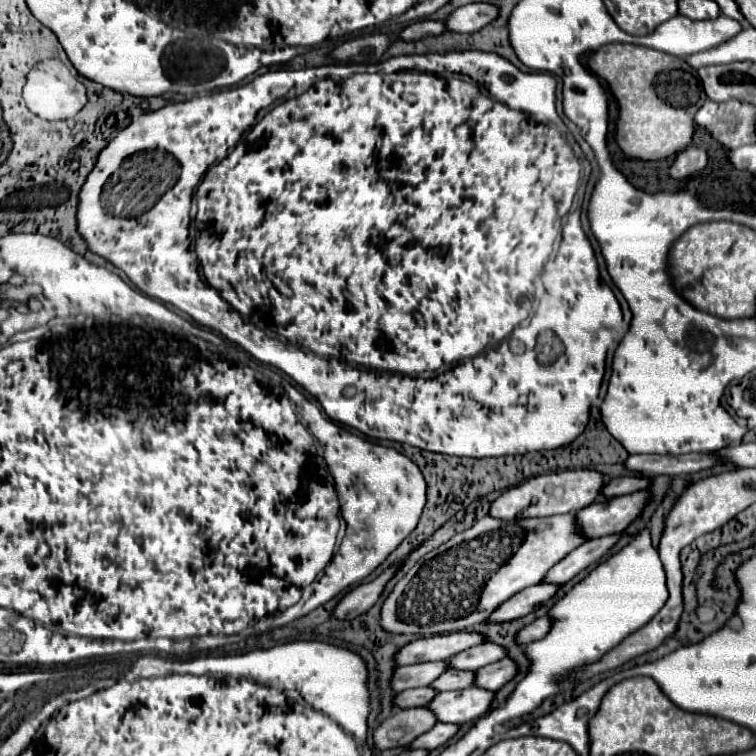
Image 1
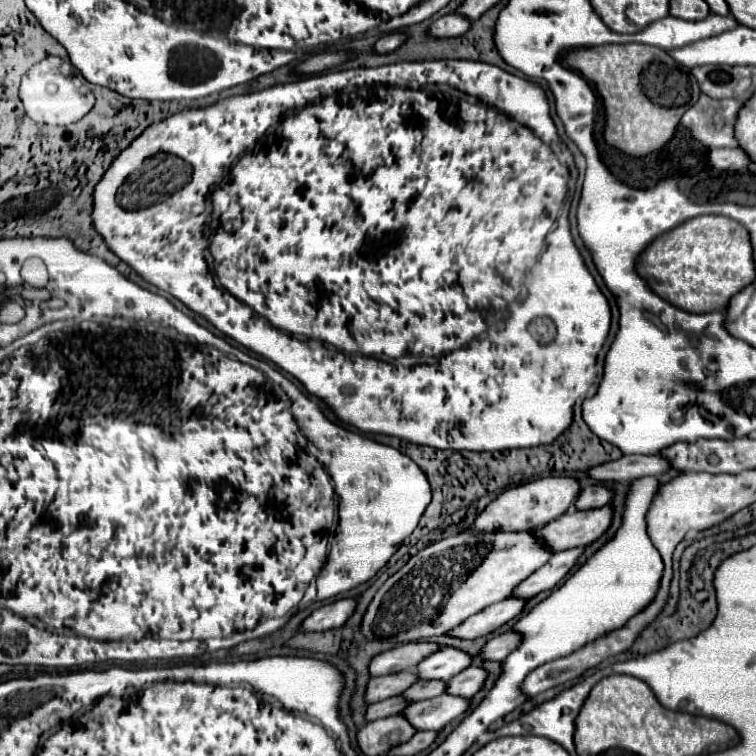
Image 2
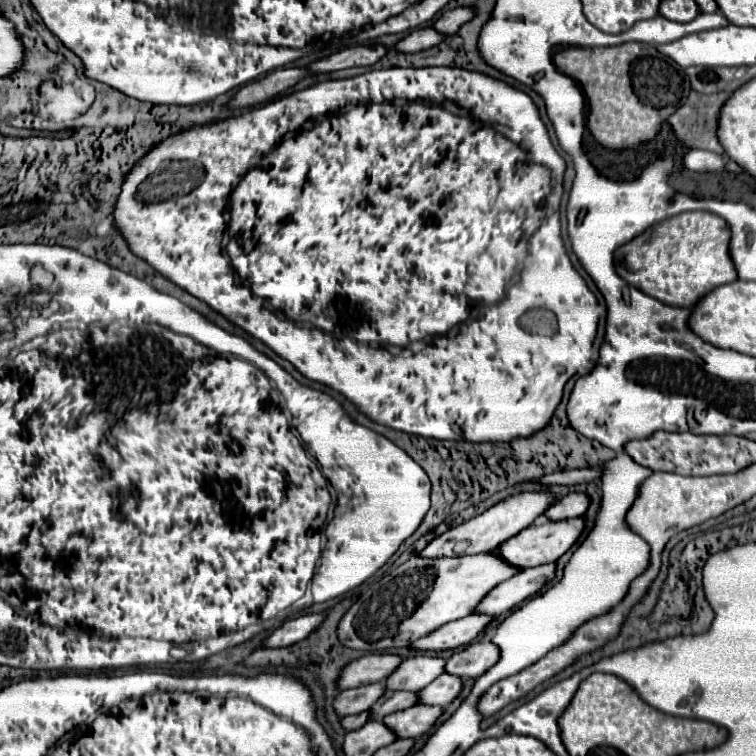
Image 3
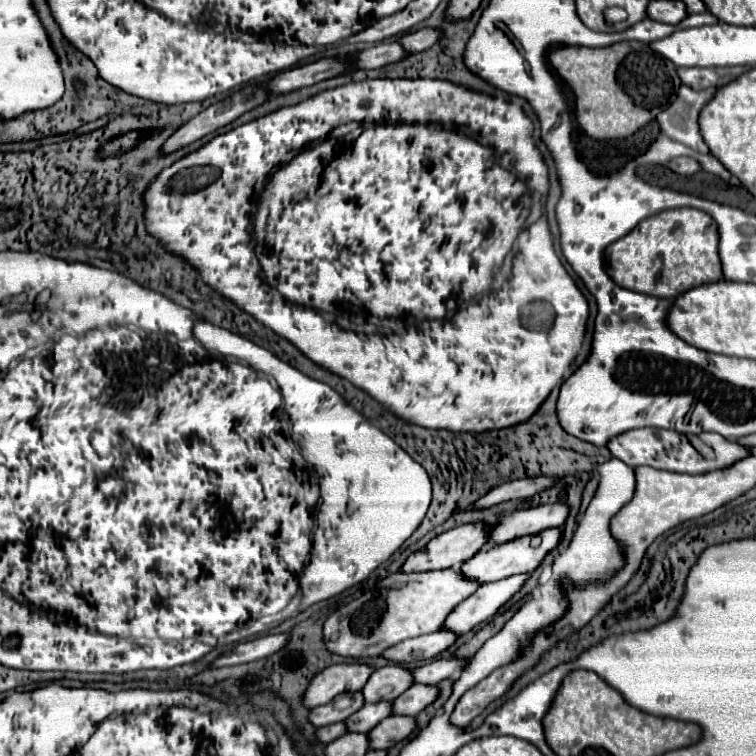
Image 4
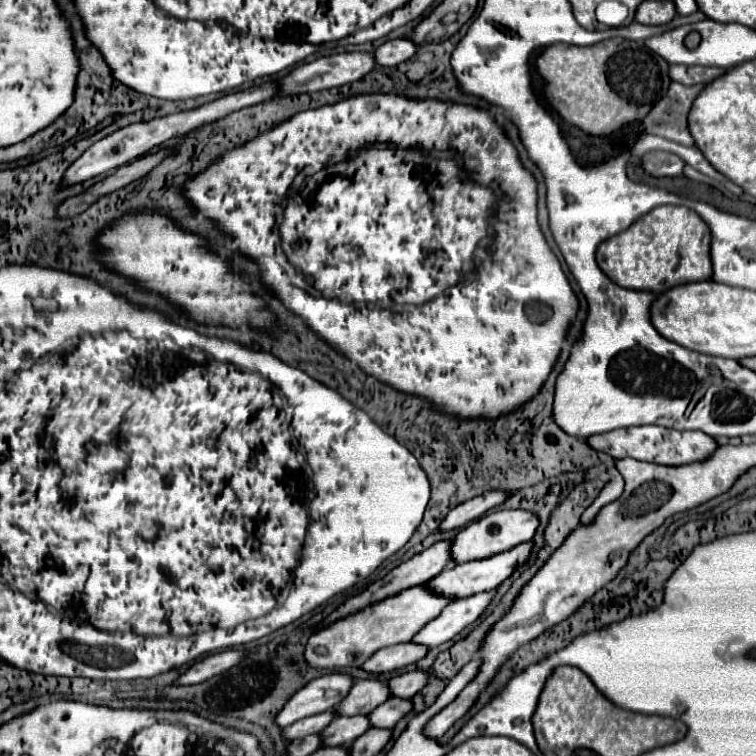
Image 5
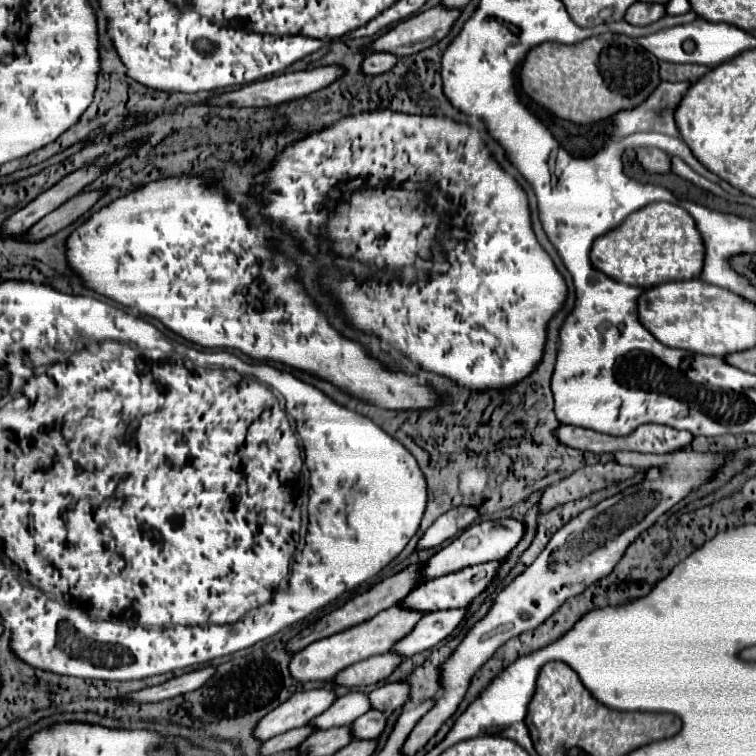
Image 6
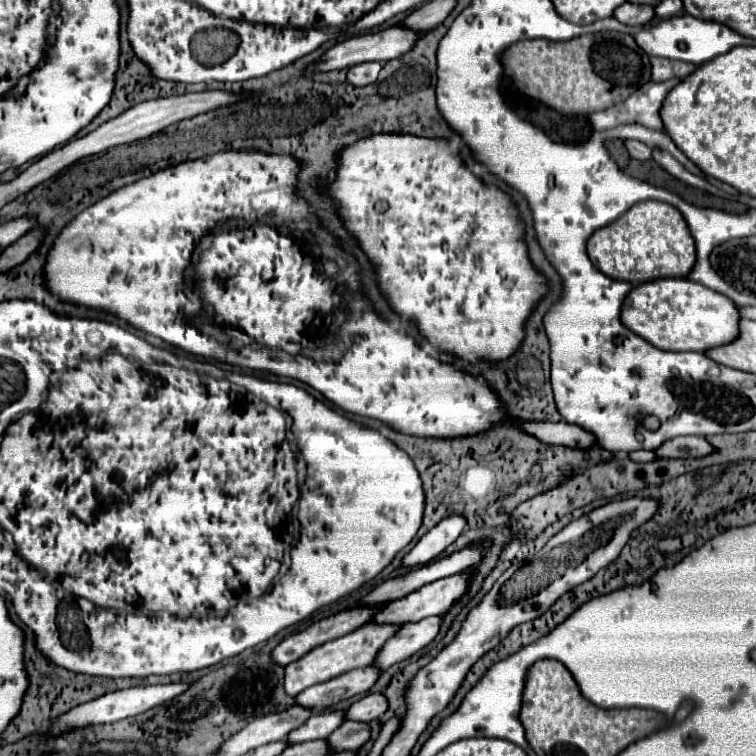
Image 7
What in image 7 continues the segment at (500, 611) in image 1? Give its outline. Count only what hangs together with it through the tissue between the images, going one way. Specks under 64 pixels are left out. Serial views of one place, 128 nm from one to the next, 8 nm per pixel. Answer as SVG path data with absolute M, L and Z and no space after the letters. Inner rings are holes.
M374 664L364 666L364 668L356 668L352 672L340 674L328 682L316 684L316 686L300 692L296 696L296 702L312 708L314 712L320 712L340 700L368 692L374 686L374 682L380 678L380 674L382 674L382 670L376 668Z

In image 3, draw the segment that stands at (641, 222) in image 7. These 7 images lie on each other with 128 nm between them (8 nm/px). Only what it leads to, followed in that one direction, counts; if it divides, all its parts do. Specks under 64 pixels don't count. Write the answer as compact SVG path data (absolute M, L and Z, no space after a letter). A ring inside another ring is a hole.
M684 212L648 228L644 234L620 246L614 254L616 272L630 286L668 306L694 308L704 294L738 280L730 256L730 238L732 234L724 218L712 212Z

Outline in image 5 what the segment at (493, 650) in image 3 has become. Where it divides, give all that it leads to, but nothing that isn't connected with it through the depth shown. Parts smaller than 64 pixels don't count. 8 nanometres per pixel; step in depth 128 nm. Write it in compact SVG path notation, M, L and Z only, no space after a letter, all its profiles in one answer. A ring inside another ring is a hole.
M414 670L414 672L406 672L406 674L400 674L400 676L394 676L388 682L390 694L392 696L400 696L400 698L412 698L426 684L428 684L428 674L422 672L422 670Z

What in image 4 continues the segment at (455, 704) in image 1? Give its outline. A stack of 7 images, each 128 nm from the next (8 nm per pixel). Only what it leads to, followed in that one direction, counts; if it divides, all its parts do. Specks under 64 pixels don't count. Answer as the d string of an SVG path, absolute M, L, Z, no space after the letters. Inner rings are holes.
M388 716L384 718L368 736L372 740L372 750L388 750L394 744L406 740L416 728L416 718L412 716Z

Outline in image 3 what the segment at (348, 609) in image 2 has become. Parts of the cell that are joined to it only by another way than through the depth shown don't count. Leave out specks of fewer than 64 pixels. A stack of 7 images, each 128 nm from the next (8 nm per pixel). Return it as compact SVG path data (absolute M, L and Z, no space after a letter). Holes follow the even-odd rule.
M318 612L318 614L304 614L294 620L288 620L278 630L274 630L274 634L264 642L264 646L278 648L278 646L296 644L296 642L308 638L326 620L326 616L328 616L328 612Z

